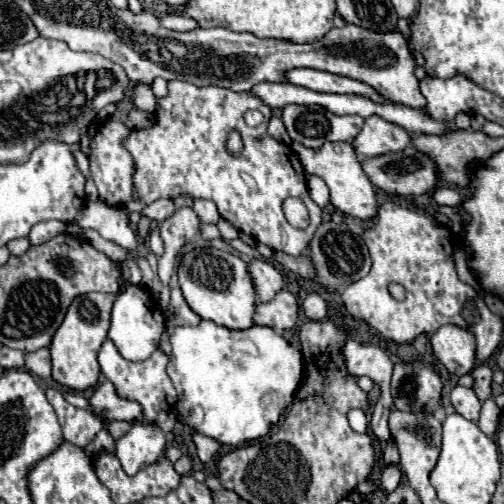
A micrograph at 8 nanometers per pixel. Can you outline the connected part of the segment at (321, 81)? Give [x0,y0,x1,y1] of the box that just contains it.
[284,67,386,103]

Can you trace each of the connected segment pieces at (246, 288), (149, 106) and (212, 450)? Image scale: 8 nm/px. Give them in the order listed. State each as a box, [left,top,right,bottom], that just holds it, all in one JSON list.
[[178,247,256,331],[132,85,158,113],[192,433,222,463]]

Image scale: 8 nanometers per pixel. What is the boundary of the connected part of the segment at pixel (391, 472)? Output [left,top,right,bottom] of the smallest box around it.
[380,465,402,493]

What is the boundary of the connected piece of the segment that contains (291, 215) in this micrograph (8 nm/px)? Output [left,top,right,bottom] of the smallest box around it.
[284,197,308,227]

